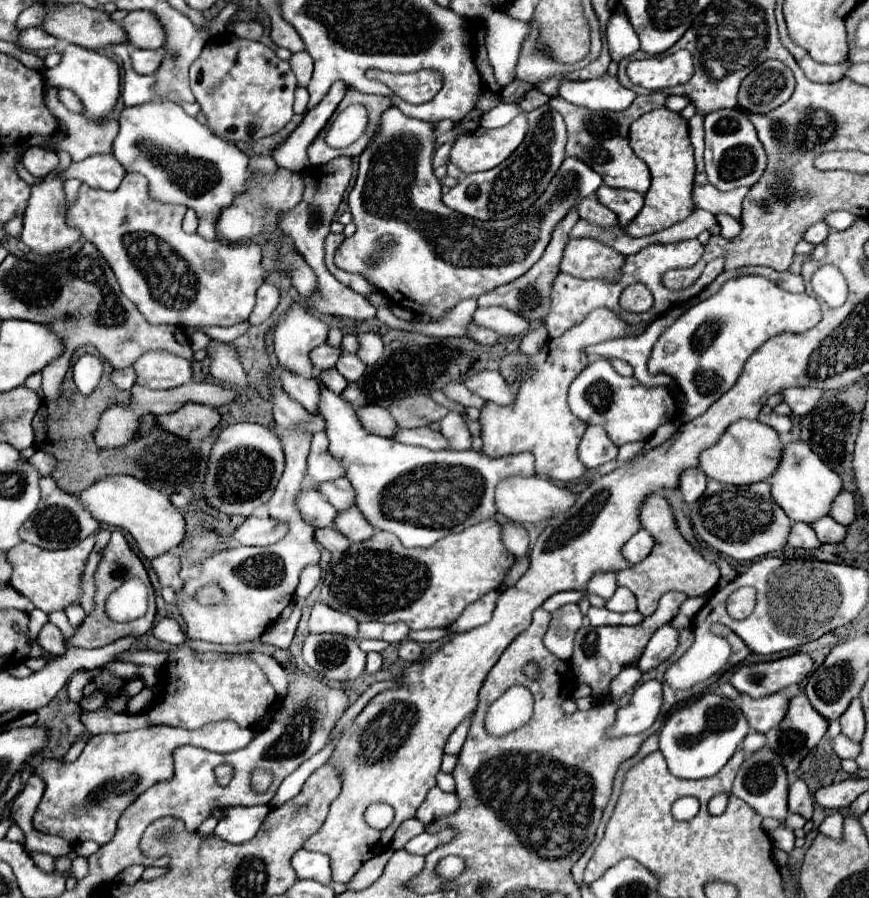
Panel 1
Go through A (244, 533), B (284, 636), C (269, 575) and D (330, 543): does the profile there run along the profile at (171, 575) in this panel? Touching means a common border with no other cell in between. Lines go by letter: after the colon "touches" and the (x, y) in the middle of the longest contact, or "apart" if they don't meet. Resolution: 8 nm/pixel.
A: apart
B: apart
C: touches (183, 588)
D: apart

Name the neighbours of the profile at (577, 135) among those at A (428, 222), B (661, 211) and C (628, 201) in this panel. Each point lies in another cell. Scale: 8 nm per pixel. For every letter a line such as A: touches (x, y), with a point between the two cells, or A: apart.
A: touches (588, 166)
B: touches (632, 147)
C: touches (624, 189)

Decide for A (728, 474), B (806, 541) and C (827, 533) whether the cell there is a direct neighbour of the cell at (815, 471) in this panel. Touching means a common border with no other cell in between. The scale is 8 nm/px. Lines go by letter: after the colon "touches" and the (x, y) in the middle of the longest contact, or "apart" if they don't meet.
A: touches (780, 461)
B: touches (803, 522)
C: touches (819, 518)

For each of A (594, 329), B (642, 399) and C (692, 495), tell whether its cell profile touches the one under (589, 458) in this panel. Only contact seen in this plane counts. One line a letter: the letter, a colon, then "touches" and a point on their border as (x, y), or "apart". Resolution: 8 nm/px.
A: touches (577, 451)
B: touches (606, 433)
C: apart

